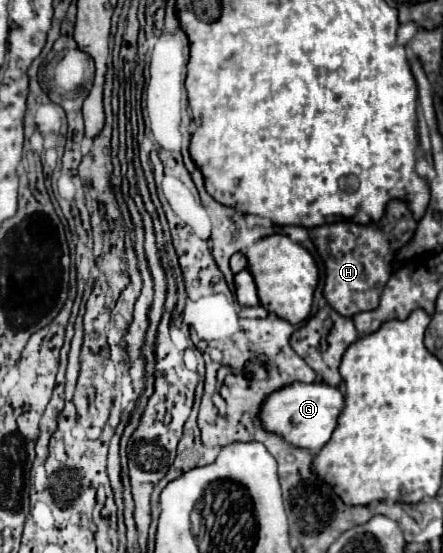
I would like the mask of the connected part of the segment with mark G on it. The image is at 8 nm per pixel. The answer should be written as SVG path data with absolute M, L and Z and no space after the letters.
M293 383L263 403L263 423L267 423L267 431L279 431L295 447L307 447L311 453L319 453L331 439L343 407L345 395L337 387L325 383Z

